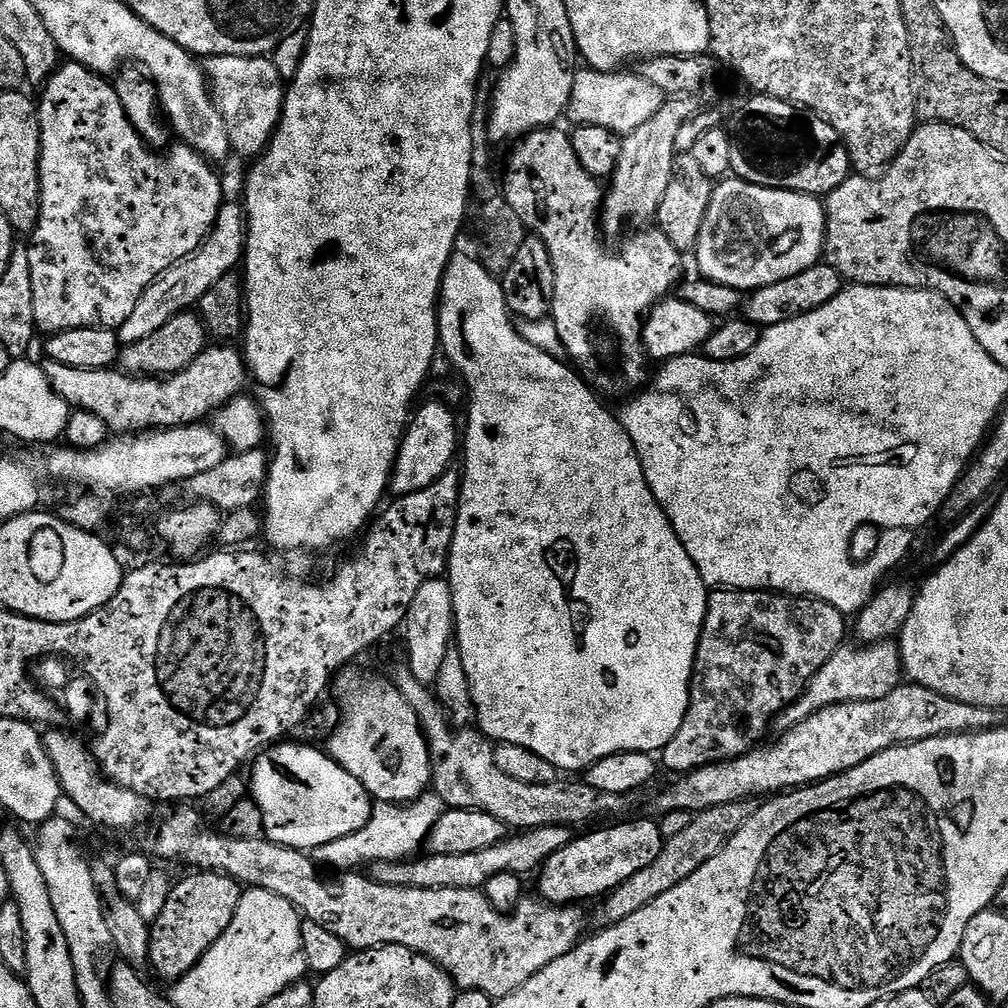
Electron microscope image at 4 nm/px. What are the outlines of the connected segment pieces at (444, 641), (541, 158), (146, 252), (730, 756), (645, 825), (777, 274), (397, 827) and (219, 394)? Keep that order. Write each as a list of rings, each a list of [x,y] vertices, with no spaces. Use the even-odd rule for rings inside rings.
[[[447,579],[427,580],[410,602],[410,610],[402,625],[404,644],[408,647],[406,666],[423,684],[435,685],[442,674],[442,662],[446,662],[446,654],[453,651],[456,615],[454,614],[454,594]]]
[[[553,126],[539,132],[529,132],[513,147],[517,148],[509,154],[508,169],[502,175],[502,195],[510,202],[510,206],[514,206],[525,229],[538,237],[550,254],[550,262],[554,266],[554,302],[550,319],[556,324],[558,338],[567,359],[576,360],[575,371],[601,397],[628,398],[639,393],[649,383],[650,357],[644,347],[646,317],[655,304],[659,304],[671,293],[668,291],[672,287],[673,291],[681,283],[682,253],[656,226],[637,231],[640,232],[637,236],[630,237],[617,252],[611,252],[600,241],[605,189],[597,177],[582,170],[578,154],[574,154],[571,135],[567,131],[559,132],[558,129],[559,127]]]
[[[75,62],[61,63],[60,67],[43,85],[44,93],[38,96],[40,114],[40,217],[38,226],[30,234],[32,244],[27,245],[30,254],[30,278],[34,281],[34,322],[41,333],[65,332],[79,328],[111,328],[119,330],[122,322],[134,314],[134,306],[138,306],[138,298],[146,294],[149,286],[166,270],[182,263],[188,256],[195,256],[204,244],[204,239],[211,234],[221,208],[226,203],[224,184],[215,172],[213,161],[208,160],[200,152],[194,151],[189,144],[176,142],[170,150],[161,154],[149,148],[148,143],[134,130],[126,110],[122,110],[122,102],[118,98],[115,87],[108,84],[103,75],[92,72],[86,66]]]
[[[716,590],[708,597],[708,609],[702,626],[702,634],[696,651],[696,661],[692,667],[692,689],[688,699],[686,718],[674,734],[674,738],[662,750],[662,764],[669,768],[674,774],[687,774],[696,768],[707,764],[723,764],[725,760],[733,760],[739,756],[745,756],[747,752],[753,751],[761,743],[760,739],[768,732],[768,727],[773,727],[774,721],[780,713],[784,712],[796,699],[808,689],[808,683],[830,662],[830,658],[845,643],[844,640],[845,613],[839,612],[834,606],[830,606],[821,600],[814,600],[806,596],[789,596],[779,592],[737,592],[735,590]]]
[[[632,819],[597,827],[592,830],[597,832],[592,832],[589,836],[577,835],[571,844],[558,850],[558,854],[550,857],[544,867],[539,869],[539,899],[557,906],[572,906],[577,902],[584,902],[580,900],[595,901],[626,882],[626,878],[638,874],[638,870],[650,866],[650,862],[654,862],[654,858],[658,858],[662,850],[664,836],[655,819]],[[612,826],[613,828],[608,828]]]
[[[739,178],[731,179],[713,187],[710,206],[696,239],[694,255],[703,279],[737,288],[742,294],[751,294],[762,286],[777,284],[782,282],[782,278],[802,274],[802,270],[821,263],[828,213],[817,197],[787,192],[781,188],[763,188]]]
[[[431,790],[410,804],[377,803],[372,809],[372,817],[366,822],[366,826],[362,826],[362,830],[315,849],[315,859],[321,865],[329,864],[332,868],[340,868],[336,870],[356,870],[361,867],[359,864],[371,866],[381,860],[406,860],[415,857],[419,853],[416,851],[425,847],[429,834],[444,811],[446,805],[442,798]]]
[[[215,346],[205,348],[204,353],[198,358],[194,358],[194,362],[190,366],[186,366],[186,370],[163,378],[129,376],[123,370],[113,370],[112,368],[74,370],[70,366],[62,366],[62,362],[53,360],[48,360],[43,365],[43,370],[50,386],[54,386],[56,393],[68,403],[69,409],[96,414],[98,418],[102,418],[102,422],[106,422],[109,433],[139,434],[166,428],[182,428],[185,424],[199,424],[207,421],[224,405],[229,404],[245,391],[244,379],[247,381],[250,373],[243,355],[237,349],[235,352],[232,346],[216,347],[220,348],[215,348]]]

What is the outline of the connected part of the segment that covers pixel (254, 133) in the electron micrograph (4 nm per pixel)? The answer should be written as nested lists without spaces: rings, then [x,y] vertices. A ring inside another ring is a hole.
[[[209,56],[206,60],[206,76],[210,81],[212,98],[226,122],[232,152],[240,156],[259,157],[271,144],[272,136],[280,121],[280,115],[284,109],[286,81],[280,77],[271,59],[262,56]]]

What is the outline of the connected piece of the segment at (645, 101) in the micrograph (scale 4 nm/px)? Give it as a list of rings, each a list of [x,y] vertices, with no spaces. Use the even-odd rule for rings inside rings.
[[[591,70],[577,71],[574,90],[570,94],[567,119],[573,120],[573,125],[602,126],[611,132],[620,133],[621,137],[638,130],[650,118],[660,112],[666,102],[666,95],[656,86],[646,82],[645,78],[635,74],[623,76],[623,71],[593,72]]]

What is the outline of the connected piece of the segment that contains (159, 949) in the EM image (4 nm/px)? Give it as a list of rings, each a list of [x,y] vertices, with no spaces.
[[[196,870],[188,875],[192,876],[173,883],[170,898],[166,898],[166,907],[150,926],[152,937],[148,963],[151,971],[156,971],[167,982],[181,980],[187,972],[194,970],[206,950],[226,934],[226,926],[230,926],[242,895],[242,885],[220,872]]]

